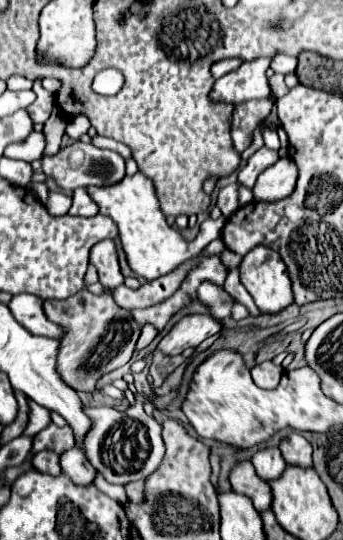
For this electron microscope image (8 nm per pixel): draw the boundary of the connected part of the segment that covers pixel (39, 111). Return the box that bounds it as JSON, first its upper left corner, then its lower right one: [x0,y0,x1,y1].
[28,78,54,124]

